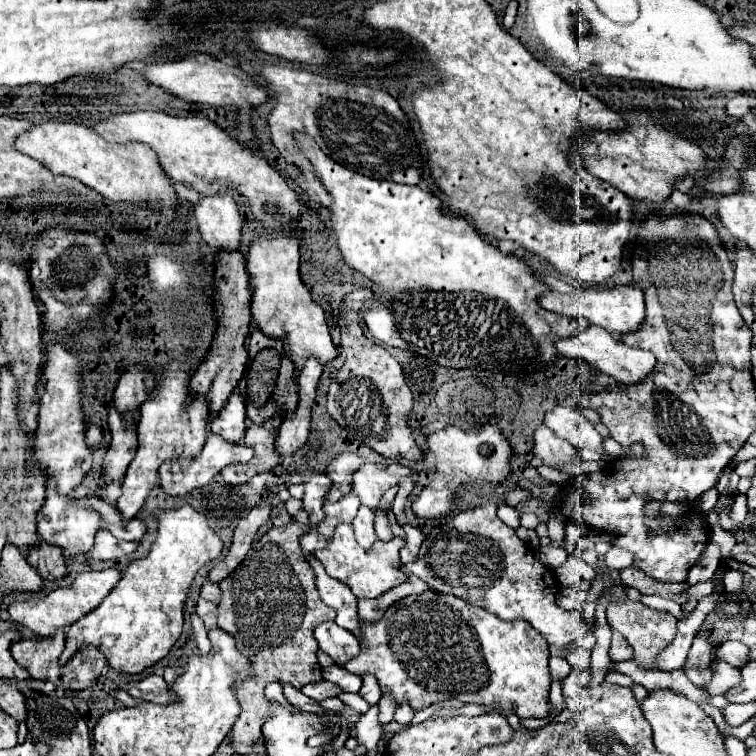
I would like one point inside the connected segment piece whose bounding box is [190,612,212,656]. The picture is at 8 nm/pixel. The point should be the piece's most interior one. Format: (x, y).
(200, 632)

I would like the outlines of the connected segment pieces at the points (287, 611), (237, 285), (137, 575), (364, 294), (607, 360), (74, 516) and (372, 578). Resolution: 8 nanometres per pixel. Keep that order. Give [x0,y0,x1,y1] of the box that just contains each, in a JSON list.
[[218,520,336,752],[190,252,252,418],[60,506,222,674],[328,288,424,460],[556,326,656,384],[38,484,100,558],[314,524,408,598]]

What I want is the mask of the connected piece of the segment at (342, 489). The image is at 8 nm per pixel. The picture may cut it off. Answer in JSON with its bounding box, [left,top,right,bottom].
[326,454,364,502]

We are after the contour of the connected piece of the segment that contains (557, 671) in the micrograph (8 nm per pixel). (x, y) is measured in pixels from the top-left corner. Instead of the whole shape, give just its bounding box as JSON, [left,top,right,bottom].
[550,656,570,682]

